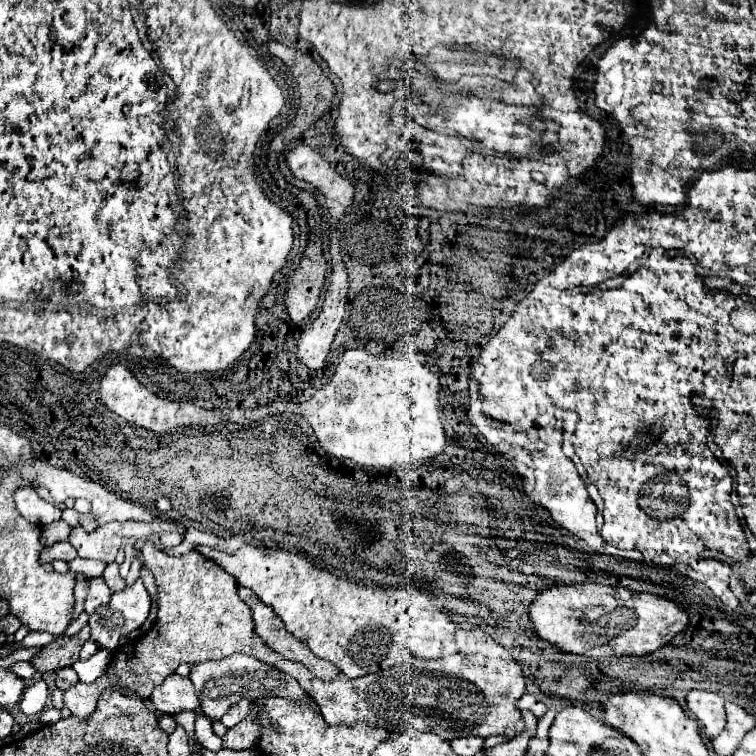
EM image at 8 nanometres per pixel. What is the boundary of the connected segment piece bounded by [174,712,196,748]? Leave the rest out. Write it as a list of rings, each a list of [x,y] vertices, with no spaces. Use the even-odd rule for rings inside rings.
[[[178,712],[178,714],[174,714],[174,720],[180,726],[186,728],[186,734],[190,738],[190,748],[194,748],[194,740],[192,740],[192,736],[194,736],[194,716],[196,716],[194,712]]]

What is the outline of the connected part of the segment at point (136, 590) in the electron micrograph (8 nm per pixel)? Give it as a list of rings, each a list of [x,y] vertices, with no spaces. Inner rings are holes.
[[[138,578],[134,584],[114,592],[110,602],[100,606],[88,620],[92,638],[106,650],[116,650],[118,638],[138,630],[150,614],[150,594]]]

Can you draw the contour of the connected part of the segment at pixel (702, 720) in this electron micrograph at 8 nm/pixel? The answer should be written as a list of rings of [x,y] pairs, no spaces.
[[[690,690],[686,694],[686,706],[702,726],[702,732],[708,740],[724,730],[726,712],[722,696],[706,690]]]

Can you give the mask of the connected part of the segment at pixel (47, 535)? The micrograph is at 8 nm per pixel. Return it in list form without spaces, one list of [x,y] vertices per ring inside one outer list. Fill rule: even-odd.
[[[62,519],[52,522],[42,528],[42,546],[50,548],[58,542],[64,542],[70,536],[71,528]]]

